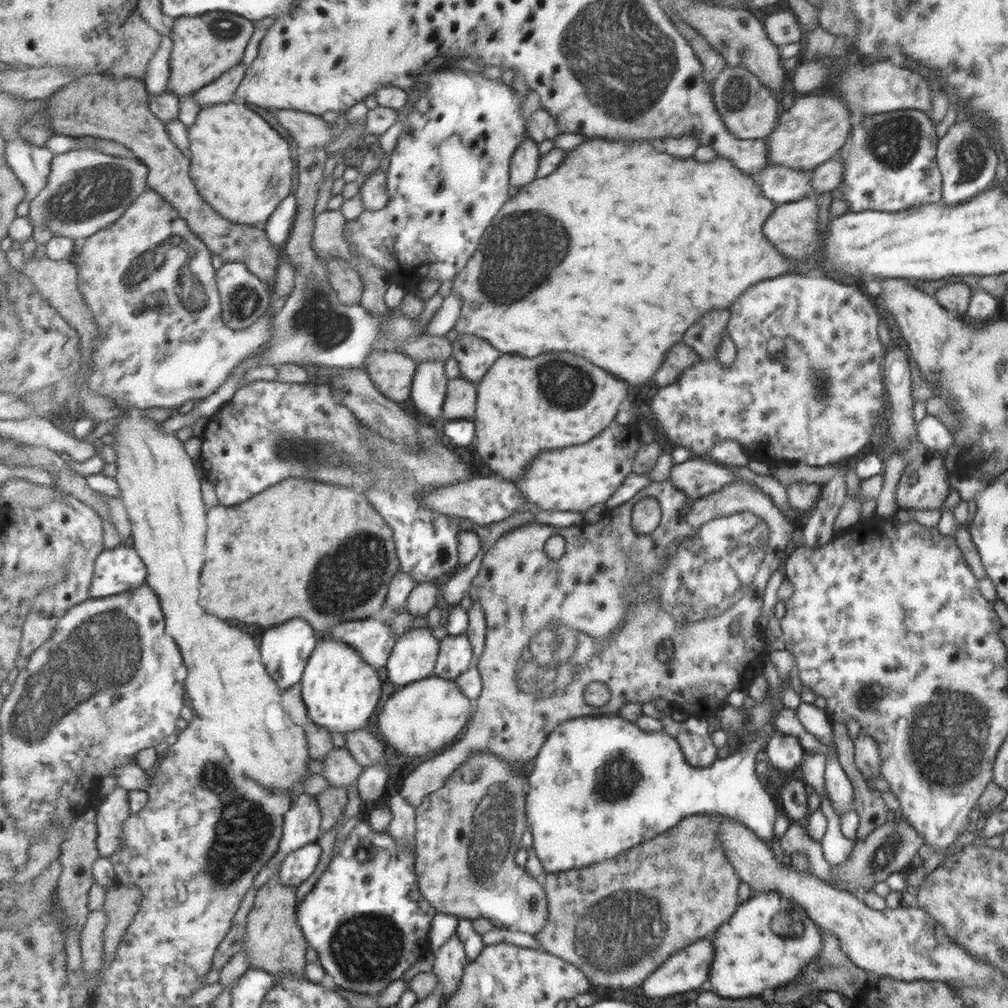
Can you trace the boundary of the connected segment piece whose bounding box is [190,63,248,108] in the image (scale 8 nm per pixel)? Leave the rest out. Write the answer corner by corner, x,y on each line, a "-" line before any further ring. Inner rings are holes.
239,63
223,74
223,77
217,78
211,85
203,87
190,97
198,103
200,108
237,100
236,94
247,69
247,65

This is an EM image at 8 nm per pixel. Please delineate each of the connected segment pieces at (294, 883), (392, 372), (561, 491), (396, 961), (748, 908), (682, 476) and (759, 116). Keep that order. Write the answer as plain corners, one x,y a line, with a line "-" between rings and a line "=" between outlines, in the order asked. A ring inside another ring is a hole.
318,843
307,844
292,852
279,868
281,882
294,888
303,884
317,870
321,854
323,850
=
377,351
366,358
366,369
375,386
398,403
411,398
418,363
399,351
=
612,426
605,429
589,442
565,448
547,450
533,460
529,472
515,484
525,495
526,502
544,511
585,513
597,504
605,504
631,472
631,460
637,450
637,438
631,436
625,426
=
363,818
335,847
329,866
298,903
298,921
309,946
318,952
319,962
337,986
349,992
378,995
399,981
429,949
429,933
438,912
420,889
415,850
402,845
392,834
375,832
=
775,891
755,893
746,901
740,902
738,908
735,909
733,916
730,917
730,920
719,925
710,936
714,945
714,958
713,964
710,965
709,988
711,988
711,992
717,994
718,997
723,997
725,999
751,998
761,995
764,991
770,989
781,989
787,986
793,986
795,989
798,989
800,984
804,984
805,982
807,966
811,966
813,962
815,962
815,959
821,950
821,936
819,936
819,928
811,920
811,915
807,914
807,911
801,909
799,905
783,898
782,895
=
688,458
674,464
668,478
674,487
678,487
688,498
697,500
699,497
716,493
739,477
734,477
732,468
711,463
701,458
=
740,65
724,66
711,85
712,103
726,129
738,139
765,139
777,124
777,102
757,82
757,77

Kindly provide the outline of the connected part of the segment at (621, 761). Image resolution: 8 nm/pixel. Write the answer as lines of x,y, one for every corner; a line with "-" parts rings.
605,714
600,716
583,715
582,717
575,717
571,720
566,720
552,731
548,739
544,742
538,757
535,759
532,774
528,777
529,790
527,792
527,814
528,824
527,828
532,833
533,847
540,858
541,864
547,873
565,872
573,869
582,869
589,865
602,863
603,861
615,858
623,850
631,849
635,845
641,845
642,842
649,841
658,836
659,833
665,832
667,829
673,828
679,821
691,815
699,815
702,813
718,813
722,816
732,818
737,823
741,823
745,828
753,831
761,840
772,842
772,851
774,856
780,860
782,850
780,849
778,840
773,839
773,822
777,816
777,808
773,806
769,794
765,794
763,786
759,784
755,772
753,772
753,764
755,764
755,752
763,750
767,739
771,736
770,727
768,723
766,730
752,735
747,742
747,749
735,754
721,754
709,766
691,766
684,756
681,756
679,748
677,748
677,741
669,737
667,733
662,730
657,732
644,731
637,723
631,723
623,719
619,714

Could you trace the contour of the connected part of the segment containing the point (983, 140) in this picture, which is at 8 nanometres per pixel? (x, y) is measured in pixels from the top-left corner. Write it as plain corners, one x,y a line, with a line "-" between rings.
975,122
953,123
947,132
939,138
938,165
942,171
943,204
953,206
974,197
978,192
990,186
995,178
997,154
993,151
993,142
987,132

